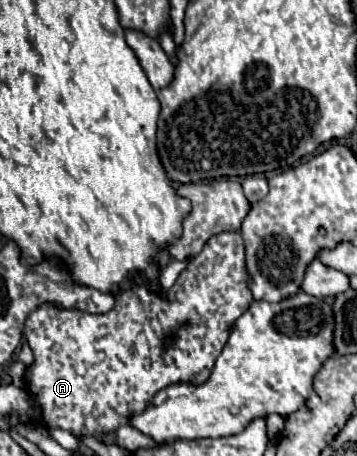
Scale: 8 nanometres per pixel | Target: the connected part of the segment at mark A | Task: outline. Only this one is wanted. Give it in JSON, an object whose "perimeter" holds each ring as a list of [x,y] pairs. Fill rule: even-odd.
{"perimeter":[[[222,232],[210,238],[202,252],[180,272],[166,298],[150,292],[146,284],[134,284],[130,290],[118,294],[116,306],[106,314],[62,310],[54,304],[42,304],[32,310],[24,322],[24,336],[32,348],[34,362],[26,368],[24,388],[40,412],[34,422],[44,424],[46,430],[68,430],[76,438],[108,434],[128,424],[130,414],[146,410],[162,388],[178,382],[194,382],[194,386],[206,382],[216,356],[230,336],[230,326],[234,326],[254,300],[246,280],[244,240],[238,232]],[[166,338],[174,338],[174,342],[164,346]]]}

